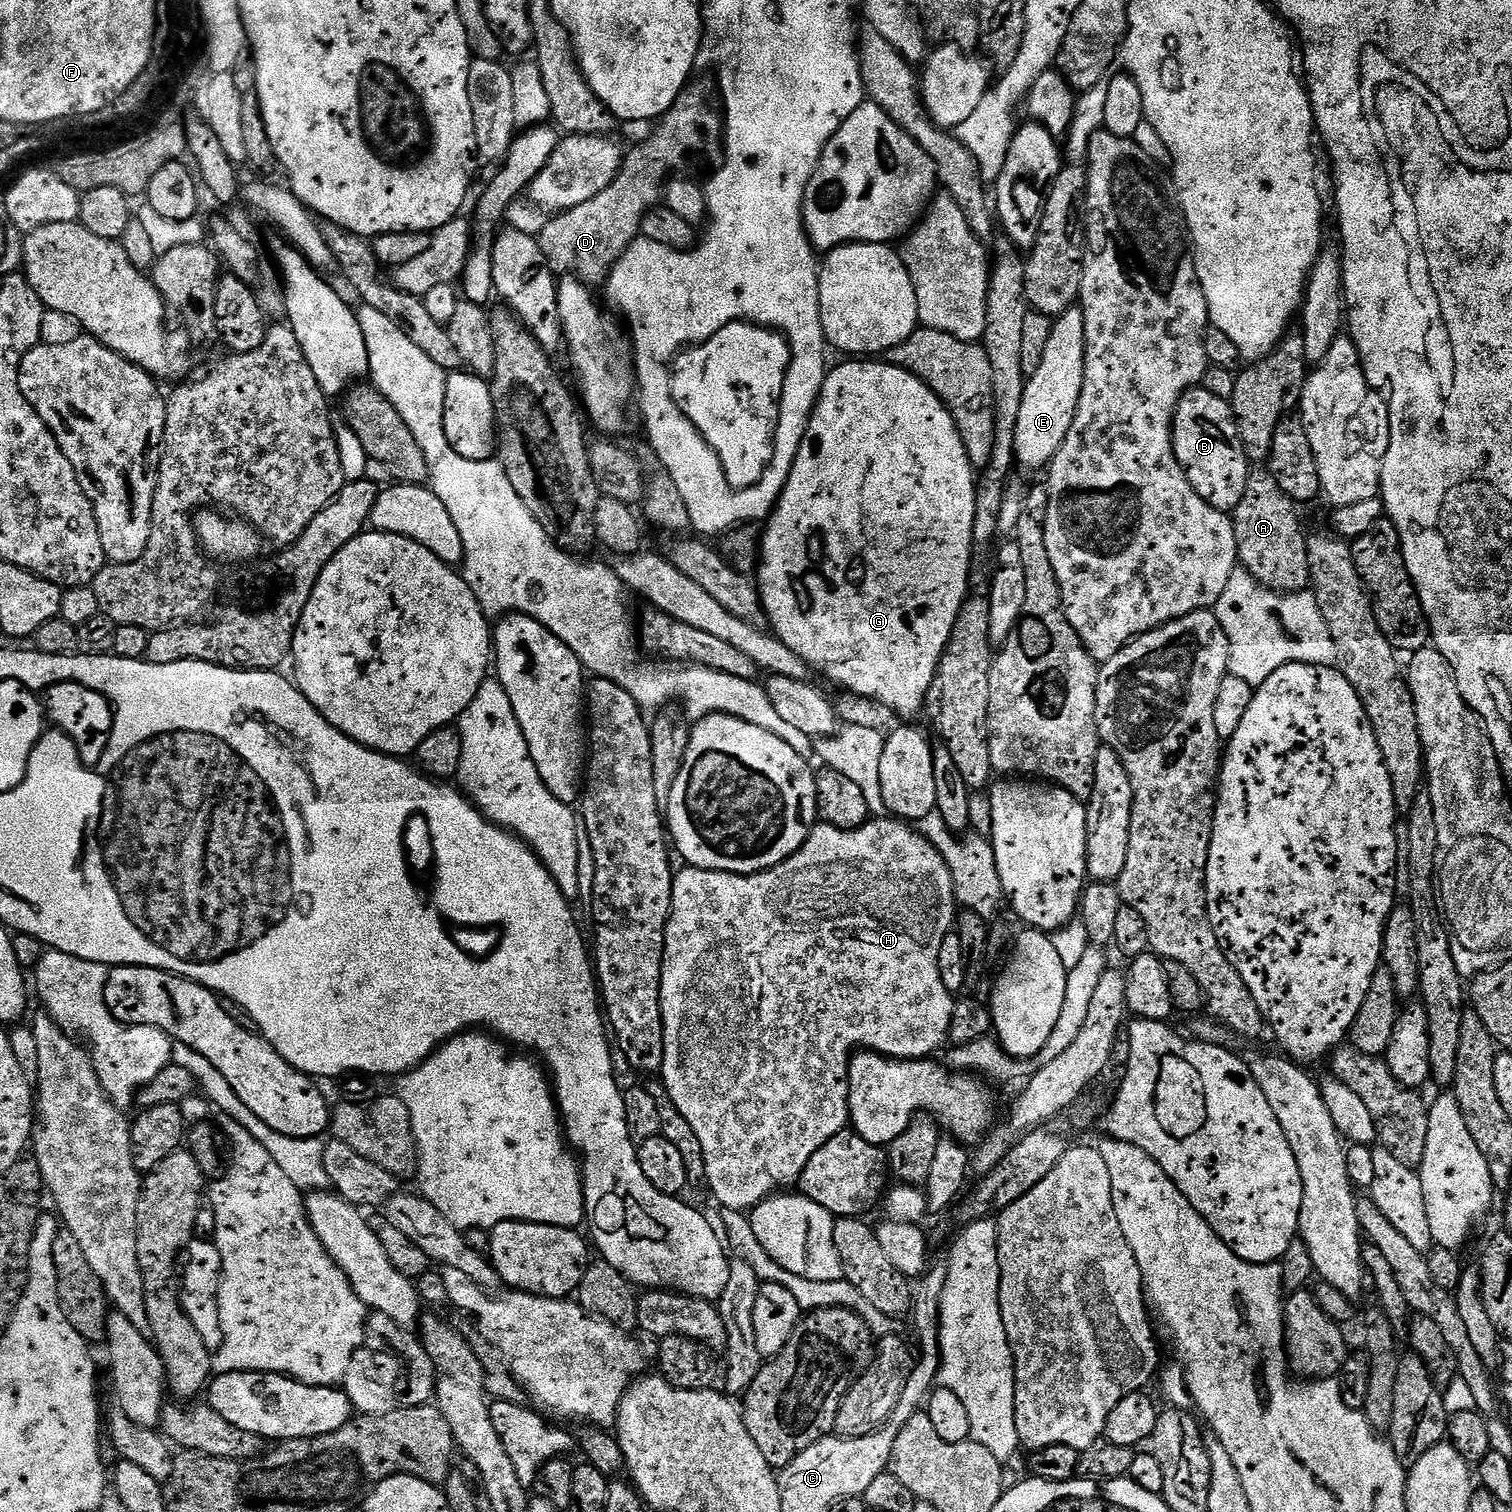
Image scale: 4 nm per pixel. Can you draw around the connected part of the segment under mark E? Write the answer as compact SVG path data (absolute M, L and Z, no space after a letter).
M1079 306L1067 308L1062 315L1055 317L1050 342L1046 342L1046 351L1042 357L1042 366L1038 366L1032 376L1027 377L1022 394L1022 411L1018 413L1016 427L1016 458L1028 468L1040 468L1052 463L1056 451L1062 446L1066 434L1070 434L1070 426L1074 422L1074 414L1078 410L1078 398L1084 385L1084 359L1086 358L1086 322L1084 310Z

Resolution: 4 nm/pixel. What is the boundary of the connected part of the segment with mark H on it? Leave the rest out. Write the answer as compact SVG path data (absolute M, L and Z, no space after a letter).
M872 818L867 824L861 828L855 828L852 832L835 828L823 822L817 823L816 827L812 829L812 833L806 838L806 842L793 856L786 858L784 863L778 866L767 868L764 872L755 872L753 876L739 876L733 872L711 872L691 866L684 866L681 869L681 872L679 869L678 874L673 875L672 878L672 913L668 916L668 925L664 935L664 973L660 979L660 1005L664 1019L664 1065L661 1066L659 1075L663 1079L674 1106L678 1106L678 1110L682 1110L682 1118L686 1118L686 1122L690 1122L694 1134L698 1134L698 1142L702 1142L702 1154L706 1154L707 1187L712 1188L717 1202L722 1206L721 1209L743 1213L745 1210L751 1210L756 1205L761 1204L763 1200L768 1199L777 1190L787 1189L784 1188L787 1184L795 1185L804 1172L804 1167L810 1162L810 1158L814 1158L814 1154L818 1154L818 1150L822 1150L822 1146L826 1146L826 1142L830 1142L830 1138L834 1138L849 1127L848 1095L850 1094L850 1086L848 1085L848 1067L857 1050L878 1052L880 1055L894 1060L918 1060L931 1057L936 1054L932 1052L938 1051L943 1044L945 1046L949 1039L948 1031L951 1028L954 996L943 985L938 968L938 956L943 939L953 931L958 915L956 886L952 882L952 871L948 869L948 864L942 858L940 851L919 830L896 818Z

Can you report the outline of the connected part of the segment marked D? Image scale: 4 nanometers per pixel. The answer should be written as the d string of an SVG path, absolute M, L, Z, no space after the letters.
M693 79L672 103L671 110L659 117L655 125L657 128L649 134L648 141L637 148L627 149L614 182L610 182L610 186L606 186L602 194L594 194L590 202L582 202L582 206L574 206L568 212L553 215L545 223L538 239L542 254L546 254L548 265L553 272L567 274L589 286L603 285L621 254L640 236L640 224L644 221L645 214L661 203L666 177L669 174L687 173L684 171L695 164L715 165L721 159L724 150L724 101L720 95L720 86L715 79L695 80Z

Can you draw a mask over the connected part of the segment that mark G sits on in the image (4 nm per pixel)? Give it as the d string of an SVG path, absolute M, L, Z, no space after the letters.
M876 362L848 363L852 364L840 364L837 368L835 365L824 380L820 397L814 406L812 417L808 423L806 438L802 438L802 446L798 450L798 458L794 458L794 466L790 470L790 478L786 478L786 486L778 498L776 507L772 510L772 515L766 521L766 527L763 529L760 542L760 566L758 569L760 601L764 604L764 615L767 623L772 623L770 625L771 631L783 644L790 646L790 650L794 650L794 654L798 654L798 658L802 658L802 662L806 662L809 669L816 671L817 668L830 683L837 684L838 687L845 688L846 691L853 692L856 696L865 696L868 700L877 700L878 703L885 704L890 711L897 712L900 716L916 716L924 708L924 699L927 698L928 691L931 688L933 691L934 685L937 683L940 659L952 637L952 631L956 625L960 608L970 595L970 577L974 571L974 565L972 565L972 560L974 561L972 535L974 534L974 502L976 501L977 473L974 471L970 458L966 454L966 446L962 442L962 434L958 434L956 423L950 414L950 410L933 394L930 386L926 386L912 372L902 370L898 366L887 362L881 362L881 364L872 364Z

